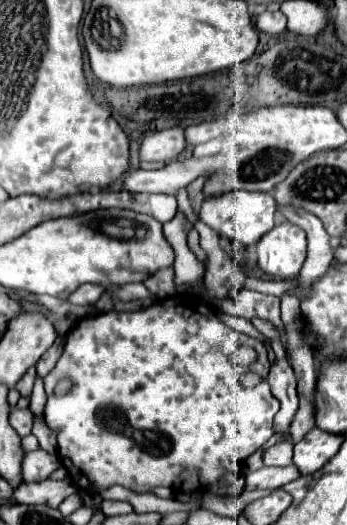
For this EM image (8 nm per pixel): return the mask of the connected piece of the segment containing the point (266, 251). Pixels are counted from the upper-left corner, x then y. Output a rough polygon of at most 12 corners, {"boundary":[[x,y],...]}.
{"boundary":[[284,220],[256,242],[258,266],[296,278],[306,234]]}

